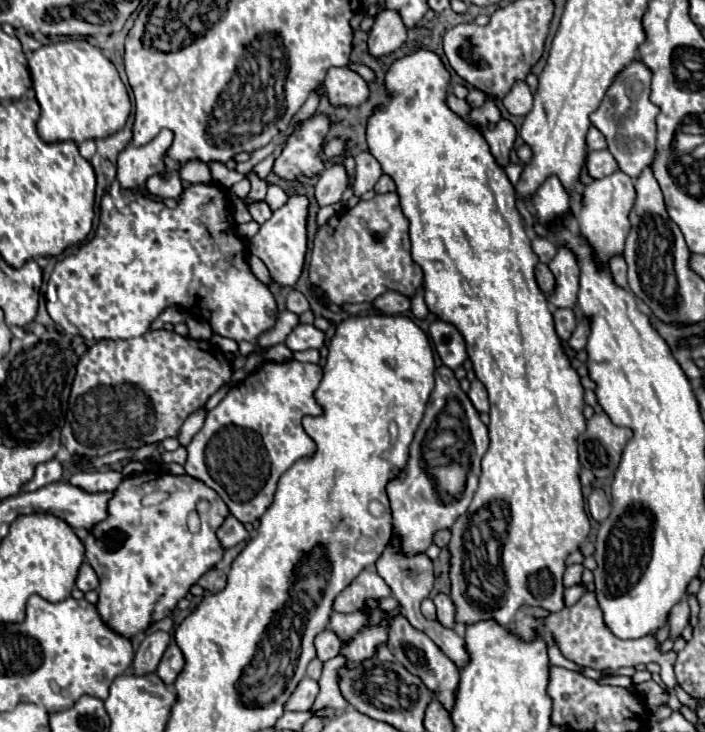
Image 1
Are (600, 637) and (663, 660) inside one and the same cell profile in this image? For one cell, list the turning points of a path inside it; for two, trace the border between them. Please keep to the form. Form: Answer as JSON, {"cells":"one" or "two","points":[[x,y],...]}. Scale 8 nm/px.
{"cells":"one","points":[[610,648]]}

